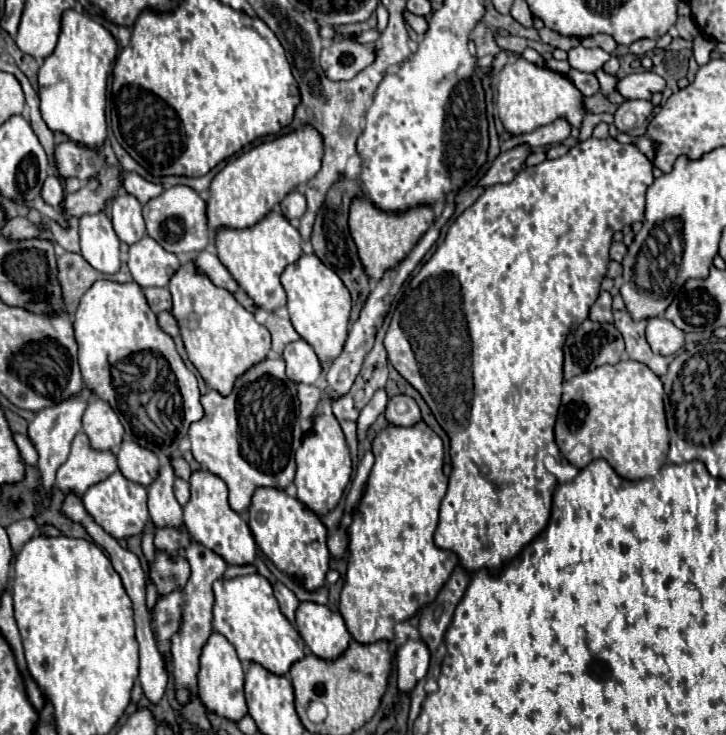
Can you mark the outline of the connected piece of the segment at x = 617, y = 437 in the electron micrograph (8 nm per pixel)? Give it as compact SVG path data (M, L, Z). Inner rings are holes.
M631 359L575 375L563 383L555 441L565 459L579 469L591 463L591 457L603 457L625 479L649 479L661 469L669 451L664 394L661 379L647 365Z

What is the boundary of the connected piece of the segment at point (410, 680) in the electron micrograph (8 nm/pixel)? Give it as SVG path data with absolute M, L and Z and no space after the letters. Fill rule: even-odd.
M409 639L397 651L397 673L399 673L399 689L411 691L419 679L425 677L429 667L429 647L421 639Z

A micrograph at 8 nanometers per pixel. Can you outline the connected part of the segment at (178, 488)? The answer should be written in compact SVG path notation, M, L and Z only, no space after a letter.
M175 479L173 491L175 491L177 503L179 503L181 507L183 507L183 505L189 501L189 497L191 497L191 493L189 493L189 483L187 483L187 481L183 481L183 479Z

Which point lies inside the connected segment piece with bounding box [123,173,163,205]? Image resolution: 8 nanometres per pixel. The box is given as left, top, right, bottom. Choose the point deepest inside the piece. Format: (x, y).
(142, 190)

